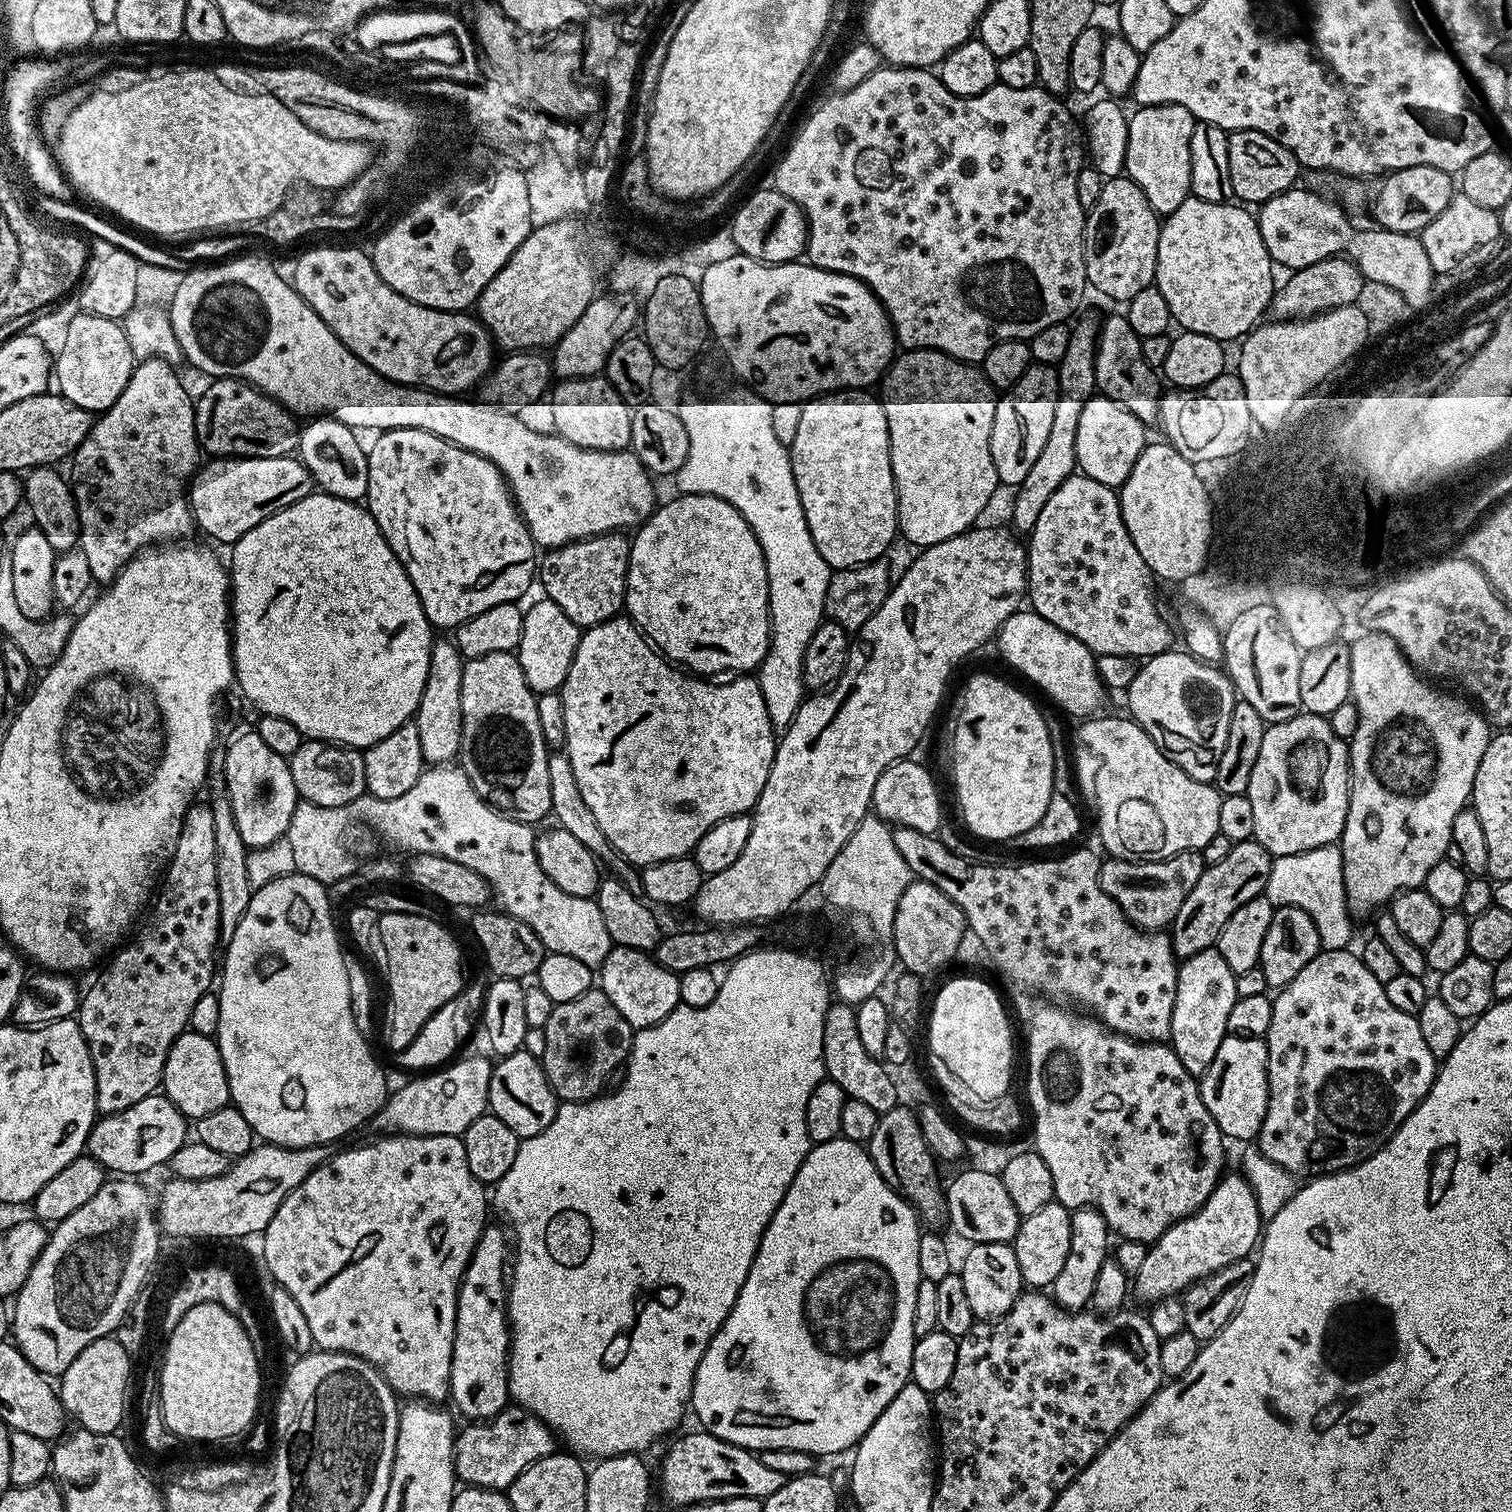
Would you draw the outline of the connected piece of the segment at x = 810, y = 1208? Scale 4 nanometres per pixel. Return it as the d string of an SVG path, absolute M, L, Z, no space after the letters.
M843 1138L815 1145L802 1162L798 1174L794 1174L794 1182L790 1182L786 1198L782 1198L778 1210L770 1218L762 1234L762 1242L754 1254L750 1274L746 1274L746 1282L742 1282L742 1290L726 1322L718 1334L714 1334L710 1346L702 1354L702 1362L698 1362L690 1408L693 1413L696 1411L700 1419L699 1427L712 1436L757 1454L785 1448L821 1458L844 1452L847 1448L848 1451L855 1449L870 1426L880 1417L882 1410L886 1410L894 1394L898 1394L898 1390L909 1383L912 1375L912 1355L918 1339L914 1334L914 1298L918 1298L918 1286L922 1279L918 1270L921 1231L922 1224L915 1208L886 1183L882 1174L878 1174L874 1162L861 1145Z

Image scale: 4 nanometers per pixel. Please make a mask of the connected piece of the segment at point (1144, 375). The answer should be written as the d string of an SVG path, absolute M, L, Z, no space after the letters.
M1127 315L1108 316L1104 324L1102 320L1096 338L1096 386L1099 395L1121 404L1145 426L1152 426L1160 419L1162 380L1157 369L1151 368L1146 358L1142 358L1141 339L1134 334L1134 326L1130 326Z

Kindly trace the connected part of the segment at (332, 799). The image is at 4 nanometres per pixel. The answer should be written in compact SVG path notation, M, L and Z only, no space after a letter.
M305 739L302 746L288 760L294 778L296 795L314 806L346 806L366 792L366 766L364 757L355 748L333 744L326 740Z

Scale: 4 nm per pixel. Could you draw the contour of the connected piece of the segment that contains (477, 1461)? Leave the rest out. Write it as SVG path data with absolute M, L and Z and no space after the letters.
M509 1406L493 1420L468 1422L457 1431L454 1442L454 1470L461 1485L506 1490L536 1460L557 1451L558 1440L551 1428L532 1412Z

